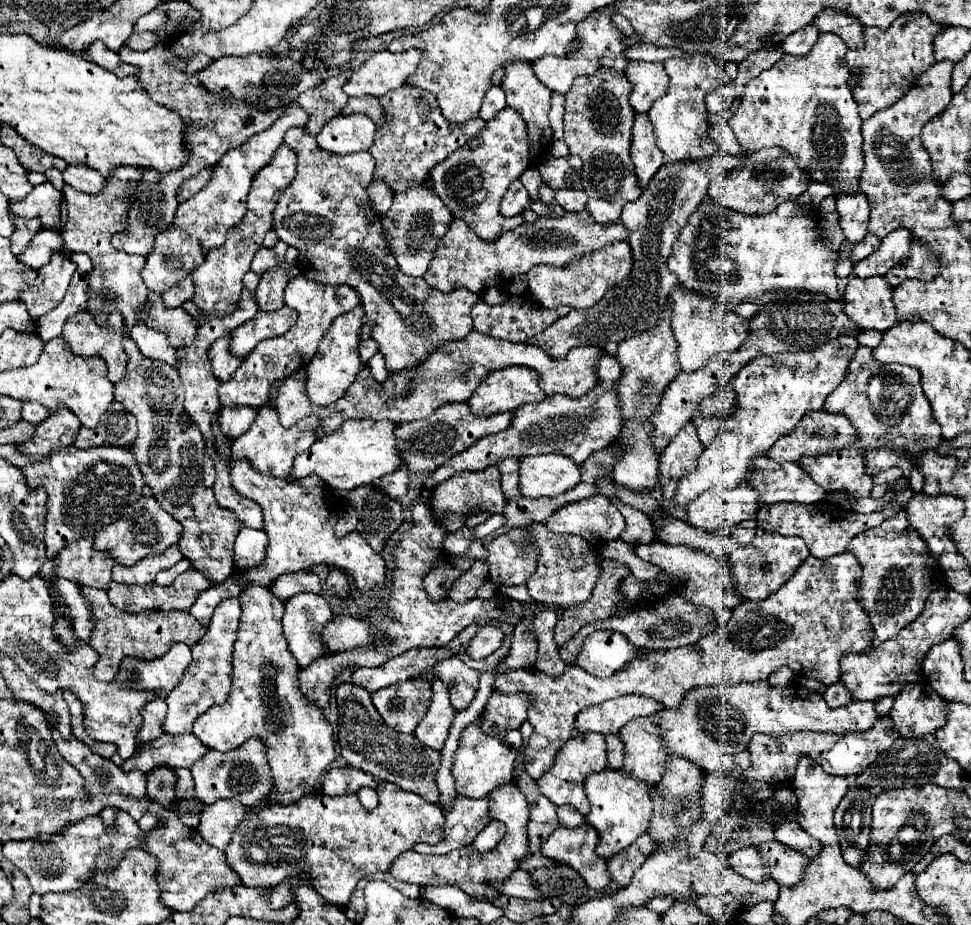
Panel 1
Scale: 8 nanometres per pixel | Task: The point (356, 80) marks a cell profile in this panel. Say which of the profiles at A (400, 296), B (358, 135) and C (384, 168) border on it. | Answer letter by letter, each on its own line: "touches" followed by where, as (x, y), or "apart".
A: touches (344, 90)
B: apart
C: touches (392, 89)

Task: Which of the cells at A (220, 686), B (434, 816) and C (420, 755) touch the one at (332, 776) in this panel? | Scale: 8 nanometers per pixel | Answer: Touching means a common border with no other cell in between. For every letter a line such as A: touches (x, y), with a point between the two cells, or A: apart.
A: apart
B: touches (335, 796)
C: touches (364, 772)

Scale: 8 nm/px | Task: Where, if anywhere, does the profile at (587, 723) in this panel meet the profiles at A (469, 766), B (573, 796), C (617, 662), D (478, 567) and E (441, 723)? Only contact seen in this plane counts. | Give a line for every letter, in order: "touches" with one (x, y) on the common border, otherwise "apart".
A: apart
B: touches (594, 732)
C: apart
D: apart
E: apart

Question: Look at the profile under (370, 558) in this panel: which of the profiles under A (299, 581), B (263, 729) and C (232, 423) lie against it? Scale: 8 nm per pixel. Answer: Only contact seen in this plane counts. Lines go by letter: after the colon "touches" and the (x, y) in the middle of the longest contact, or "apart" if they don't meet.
A: touches (287, 572)
B: touches (252, 583)
C: touches (223, 431)

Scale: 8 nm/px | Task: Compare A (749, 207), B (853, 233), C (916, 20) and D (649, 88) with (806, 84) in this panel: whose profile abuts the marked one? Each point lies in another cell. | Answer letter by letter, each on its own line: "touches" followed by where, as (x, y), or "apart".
A: touches (788, 152)
B: touches (846, 192)
C: touches (858, 106)
D: apart

